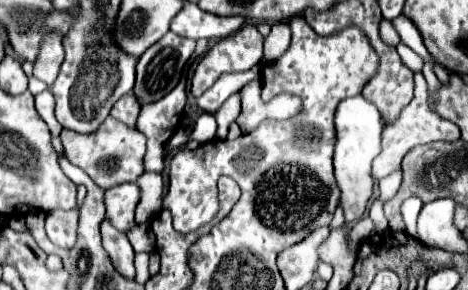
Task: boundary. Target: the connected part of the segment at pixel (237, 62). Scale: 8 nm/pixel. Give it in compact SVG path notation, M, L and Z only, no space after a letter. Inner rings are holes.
M245 24L239 32L219 40L199 62L193 74L193 96L199 98L211 88L223 72L249 70L263 56L263 36L253 24Z

